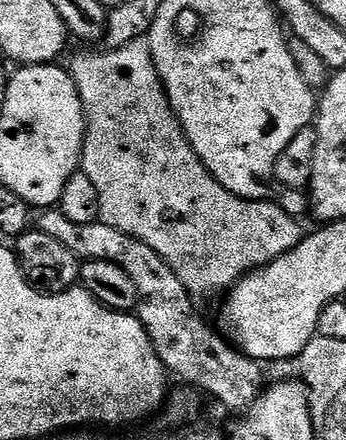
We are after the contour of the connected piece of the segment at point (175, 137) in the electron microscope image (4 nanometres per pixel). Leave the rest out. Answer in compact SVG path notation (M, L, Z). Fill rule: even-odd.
M137 39L115 51L103 50L101 54L99 59L94 55L86 55L83 59L76 60L74 67L72 66L74 83L78 86L82 109L86 113L86 144L82 146L80 169L92 180L92 185L96 185L96 189L100 193L101 222L112 225L112 229L120 229L120 233L128 233L132 237L144 241L144 245L149 245L151 249L156 249L156 253L160 253L160 257L164 257L164 261L168 261L168 269L172 269L172 273L176 273L176 277L180 277L180 281L184 281L184 289L188 289L191 296L194 297L218 294L221 296L223 293L229 292L230 288L240 282L245 275L276 261L276 257L292 250L304 238L304 230L302 231L301 227L303 224L291 217L283 207L279 207L277 202L241 199L228 189L224 189L224 185L220 185L210 176L209 169L196 157L196 153L190 147L190 142L182 132L182 127L178 124L178 118L174 116L174 110L170 108L166 90L163 89L160 77L156 73L150 44L146 39Z

